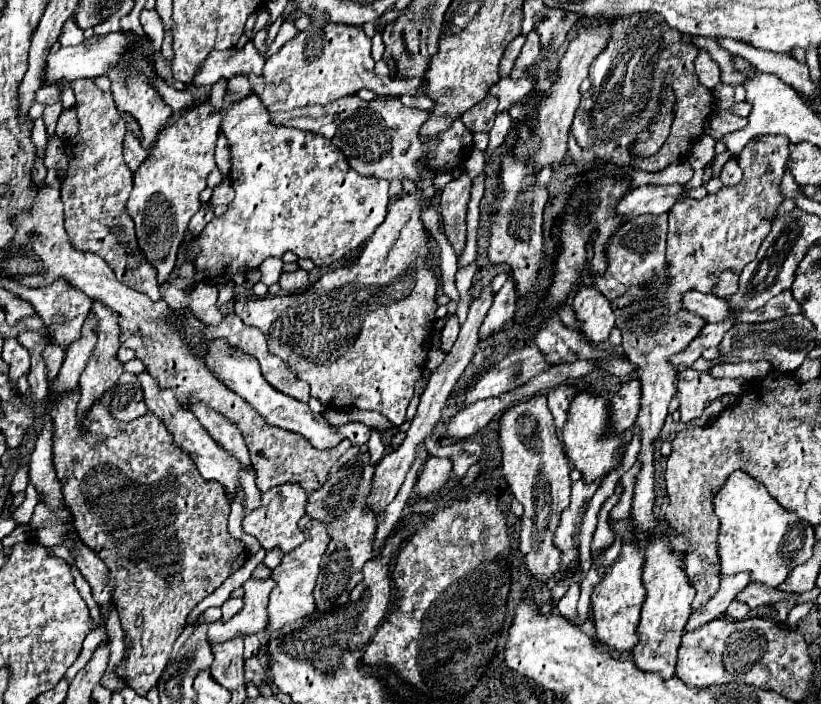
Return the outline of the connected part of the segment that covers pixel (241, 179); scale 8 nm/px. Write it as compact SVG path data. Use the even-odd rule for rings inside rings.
M226 93L222 113L224 119L220 131L228 139L230 147L230 181L236 197L228 211L222 217L214 217L200 235L186 231L186 239L182 241L186 261L202 269L210 283L224 285L236 275L244 275L260 267L264 259L282 257L286 251L292 251L298 257L308 257L314 261L314 265L330 265L362 245L384 221L388 205L388 183L384 179L362 177L354 173L344 153L328 139L310 131L274 125L270 121L270 111L262 105L256 93L238 101ZM194 245L200 249L196 255L192 255Z

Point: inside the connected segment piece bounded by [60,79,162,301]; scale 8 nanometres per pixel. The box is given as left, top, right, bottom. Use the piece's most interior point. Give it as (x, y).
(97, 183)

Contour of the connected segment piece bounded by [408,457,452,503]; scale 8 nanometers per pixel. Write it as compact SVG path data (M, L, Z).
M428 457L414 481L408 503L428 497L430 493L438 493L442 487L446 487L450 475L452 475L452 461L448 457Z

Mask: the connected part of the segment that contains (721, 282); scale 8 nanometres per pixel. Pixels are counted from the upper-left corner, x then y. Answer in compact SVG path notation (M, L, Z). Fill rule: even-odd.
M722 271L722 277L718 277L718 285L714 285L716 297L730 297L738 291L738 275L734 271Z

